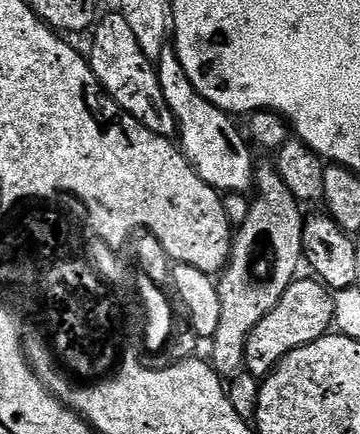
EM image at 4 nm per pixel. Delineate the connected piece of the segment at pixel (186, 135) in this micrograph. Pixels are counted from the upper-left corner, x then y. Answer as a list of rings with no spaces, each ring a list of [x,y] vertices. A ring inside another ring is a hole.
[[[177,48],[165,49],[156,68],[156,85],[164,91],[164,99],[168,99],[168,107],[172,107],[178,120],[180,148],[186,156],[186,162],[198,172],[200,179],[204,179],[204,183],[208,183],[213,189],[223,194],[249,194],[256,185],[256,160],[254,161],[250,154],[251,146],[243,130],[240,131],[234,126],[235,118],[216,107],[214,102],[204,99],[202,90],[194,86],[192,79],[188,79],[188,71],[184,71],[184,63],[180,63]]]

